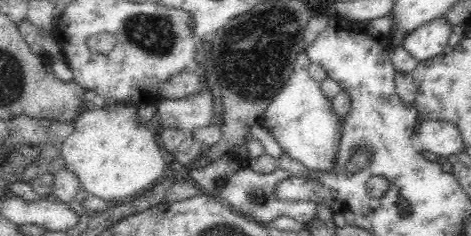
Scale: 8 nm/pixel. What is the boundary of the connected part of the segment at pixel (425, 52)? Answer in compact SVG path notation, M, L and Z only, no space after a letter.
M438 17L406 34L402 47L418 63L431 61L443 54L451 35L451 27L444 17Z

